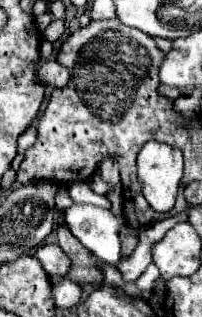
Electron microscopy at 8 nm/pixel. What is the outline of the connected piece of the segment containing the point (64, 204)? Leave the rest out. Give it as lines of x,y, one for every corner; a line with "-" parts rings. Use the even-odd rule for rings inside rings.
66,185
60,186
60,190
55,196
55,204
57,210
66,210
66,208
73,204
73,200
70,198
66,190

